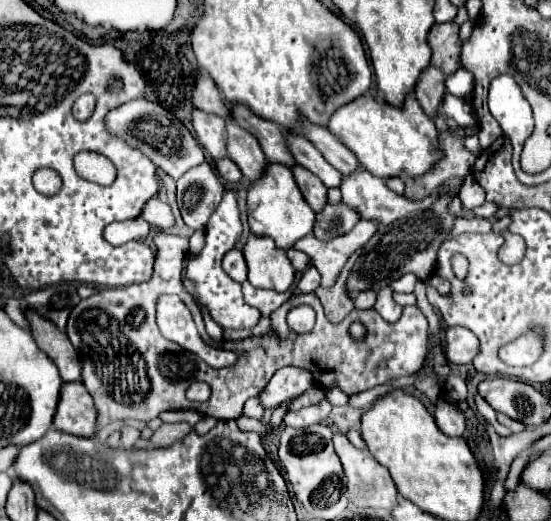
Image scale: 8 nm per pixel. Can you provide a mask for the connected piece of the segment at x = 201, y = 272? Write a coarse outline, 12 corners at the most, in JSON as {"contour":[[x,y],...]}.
{"contour":[[229,188],[187,264],[197,300],[221,328],[253,328],[261,314],[221,268],[243,224]]}

